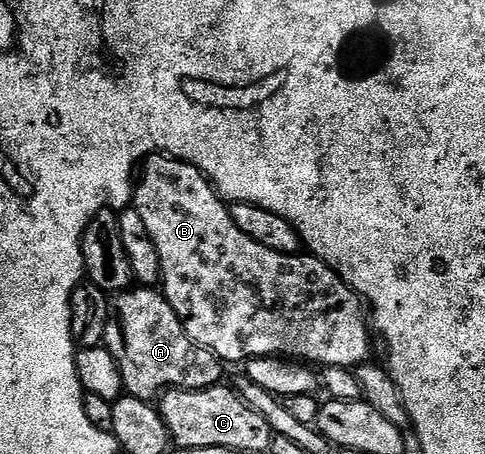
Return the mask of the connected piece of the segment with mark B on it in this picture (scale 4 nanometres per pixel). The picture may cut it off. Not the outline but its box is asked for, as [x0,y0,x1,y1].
[134,155,373,369]

